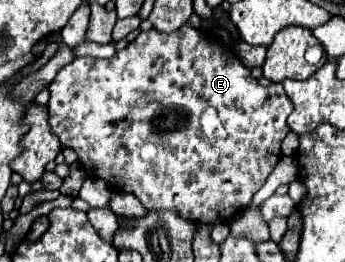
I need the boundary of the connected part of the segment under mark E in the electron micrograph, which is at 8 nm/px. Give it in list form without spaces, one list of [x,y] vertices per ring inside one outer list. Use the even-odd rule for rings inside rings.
[[[184,24],[180,30],[176,30],[172,34],[164,34],[158,30],[142,32],[134,42],[130,42],[128,48],[118,50],[108,60],[92,58],[92,56],[74,58],[74,62],[64,66],[56,74],[56,78],[50,82],[48,90],[50,90],[50,102],[48,102],[50,128],[60,138],[64,148],[72,148],[78,154],[80,164],[88,176],[108,182],[114,190],[134,194],[146,210],[164,210],[164,208],[176,210],[182,218],[188,218],[196,224],[228,222],[234,214],[238,214],[240,210],[244,210],[250,204],[252,196],[262,188],[262,184],[266,182],[266,178],[270,176],[270,172],[274,170],[274,166],[278,164],[278,160],[282,156],[280,144],[282,144],[284,136],[290,132],[290,128],[286,126],[286,118],[294,110],[282,84],[272,84],[268,88],[262,86],[258,80],[252,78],[250,70],[240,62],[238,56],[236,58],[230,56],[230,52],[226,50],[226,46],[222,42],[214,40],[212,36],[206,36],[204,32],[192,28],[190,24]]]

